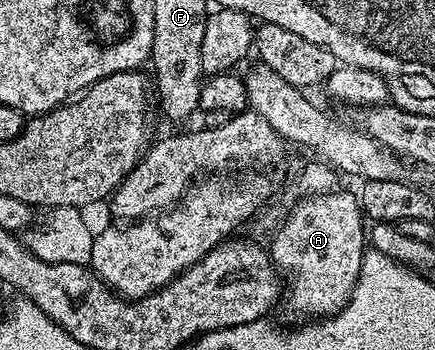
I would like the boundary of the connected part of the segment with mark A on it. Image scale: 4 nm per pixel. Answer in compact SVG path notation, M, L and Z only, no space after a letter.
M335 191L332 193L318 193L314 197L304 197L297 202L298 206L290 213L290 218L283 223L278 229L278 234L274 237L274 242L268 245L268 252L270 260L274 262L275 269L284 278L284 305L291 309L294 313L303 313L303 318L306 319L321 319L323 317L333 317L334 314L345 307L348 303L348 299L352 295L352 291L356 287L358 277L362 273L362 255L368 248L368 225L364 220L364 214L362 212L362 202L357 196L354 197L350 193L341 193L341 191Z

